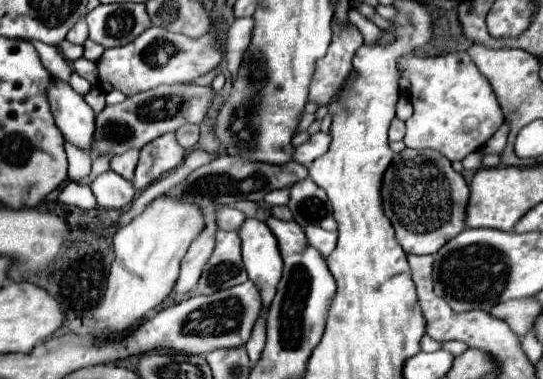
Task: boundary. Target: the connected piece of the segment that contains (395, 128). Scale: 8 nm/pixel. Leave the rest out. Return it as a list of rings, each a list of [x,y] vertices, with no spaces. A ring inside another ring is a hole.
[[[395,117],[391,122],[389,131],[388,131],[388,138],[389,141],[400,141],[403,140],[405,135],[405,123]]]

